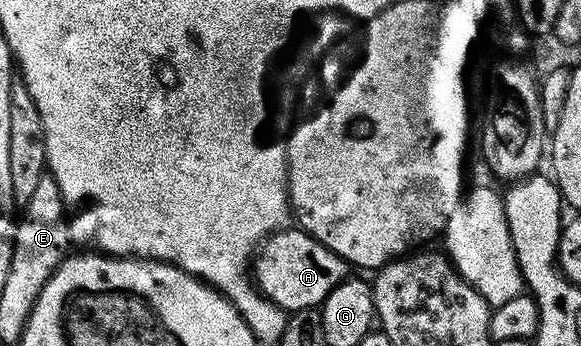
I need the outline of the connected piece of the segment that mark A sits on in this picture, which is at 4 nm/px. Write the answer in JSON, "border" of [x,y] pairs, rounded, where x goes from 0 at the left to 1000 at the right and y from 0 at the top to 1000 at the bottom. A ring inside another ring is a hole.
{"border":[[[516,662],[475,668],[449,705],[434,763],[432,795],[439,827],[492,905],[530,887],[551,890],[552,873],[602,792],[602,763],[583,731],[563,720],[542,685]]]}

